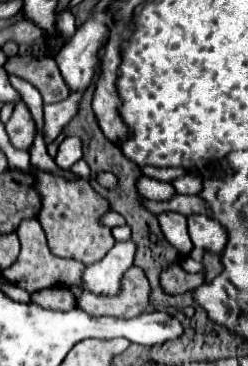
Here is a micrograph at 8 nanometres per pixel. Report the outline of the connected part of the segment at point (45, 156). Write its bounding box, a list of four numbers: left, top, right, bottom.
[28,130,78,180]

